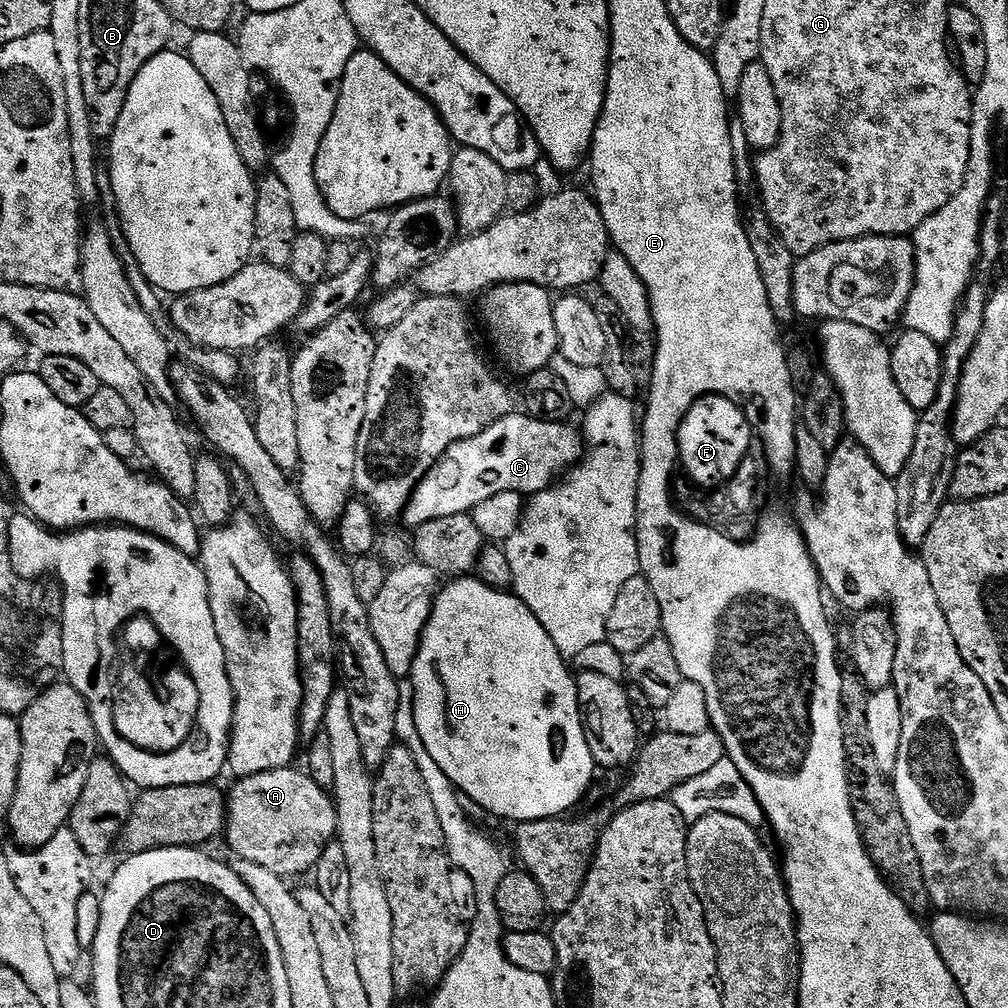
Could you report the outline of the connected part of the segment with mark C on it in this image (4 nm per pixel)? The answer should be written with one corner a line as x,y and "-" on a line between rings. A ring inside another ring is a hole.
509,414
486,426
472,438
462,442
454,442
436,460
436,464
420,479
420,485
408,497
402,517
412,530
420,528
426,522
434,522
434,518
450,518
454,514
471,514
478,502
486,502
486,498
494,498
494,494
518,492
525,498
531,498
538,492
544,492
558,478
563,477
579,461
582,455
582,436
571,428
568,422
550,422
539,420
527,414

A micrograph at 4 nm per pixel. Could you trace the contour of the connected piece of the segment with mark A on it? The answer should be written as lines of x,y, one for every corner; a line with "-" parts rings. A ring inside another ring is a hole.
296,766
246,776
235,783
232,793
226,796
226,837
235,855
246,862
258,862
258,866
266,866
266,870
285,878
311,873
318,858
322,858
322,850
336,840
336,806
331,795

